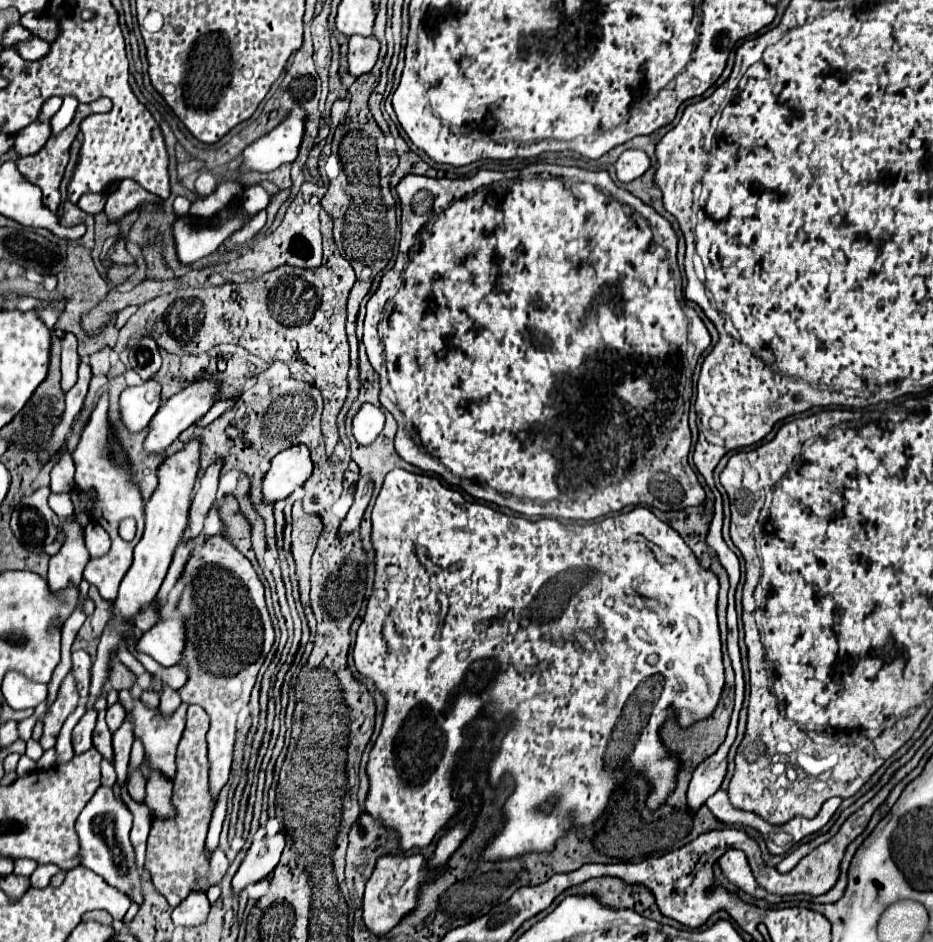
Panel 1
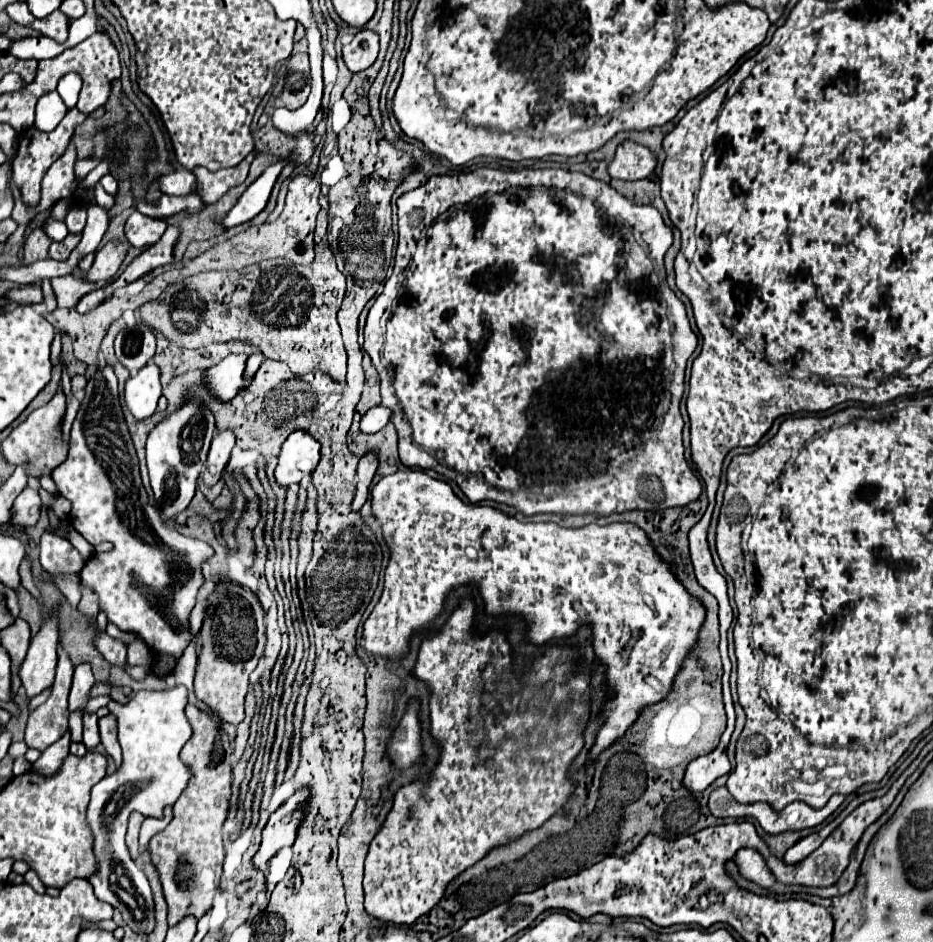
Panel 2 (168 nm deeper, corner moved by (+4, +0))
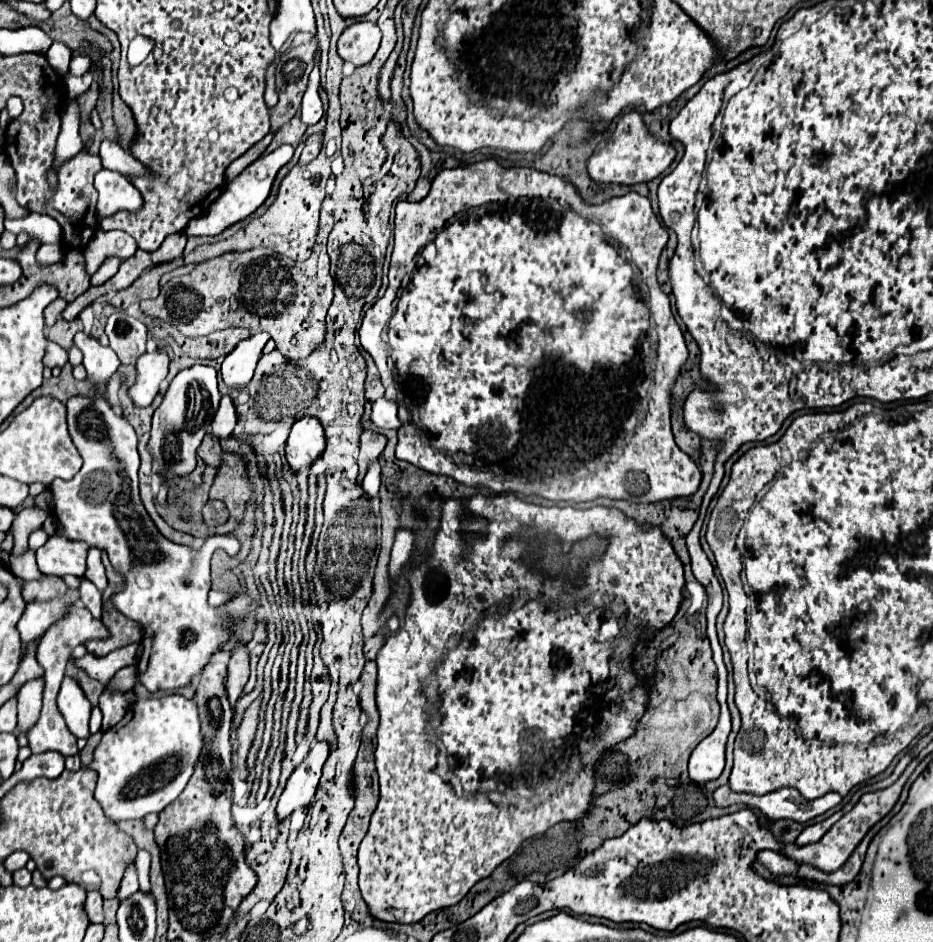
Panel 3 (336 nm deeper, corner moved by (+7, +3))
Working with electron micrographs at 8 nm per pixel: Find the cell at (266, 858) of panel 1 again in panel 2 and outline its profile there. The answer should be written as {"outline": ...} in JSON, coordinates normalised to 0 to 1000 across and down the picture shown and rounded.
{"outline":[[[323,835],[301,857],[297,857],[290,863],[288,874],[282,880],[280,899],[271,910],[273,920],[282,920],[297,903],[301,903],[308,897],[314,897],[318,880],[327,869],[331,846],[333,846],[331,835]]]}

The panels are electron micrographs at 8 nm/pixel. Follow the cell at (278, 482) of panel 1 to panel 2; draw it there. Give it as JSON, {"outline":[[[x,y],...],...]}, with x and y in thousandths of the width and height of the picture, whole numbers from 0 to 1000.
{"outline":[[[316,458],[308,464],[299,481],[299,494],[295,498],[297,513],[310,517],[312,513],[323,513],[333,504],[342,492],[344,472],[329,458]]]}

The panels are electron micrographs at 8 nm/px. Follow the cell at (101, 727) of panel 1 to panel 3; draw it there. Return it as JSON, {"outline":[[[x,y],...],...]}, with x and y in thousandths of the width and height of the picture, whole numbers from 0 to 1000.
{"outline":[[[69,720],[64,737],[62,737],[62,752],[71,764],[71,771],[81,783],[96,783],[96,756],[99,747],[92,741],[88,728],[81,720]]]}

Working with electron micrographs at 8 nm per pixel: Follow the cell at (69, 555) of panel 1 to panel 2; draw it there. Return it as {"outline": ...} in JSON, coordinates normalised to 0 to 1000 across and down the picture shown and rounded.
{"outline":[[[53,651],[48,663],[33,680],[29,697],[20,710],[20,719],[25,723],[31,742],[40,740],[42,736],[46,736],[57,727],[61,706],[59,689],[61,689],[61,657],[55,655]]]}

